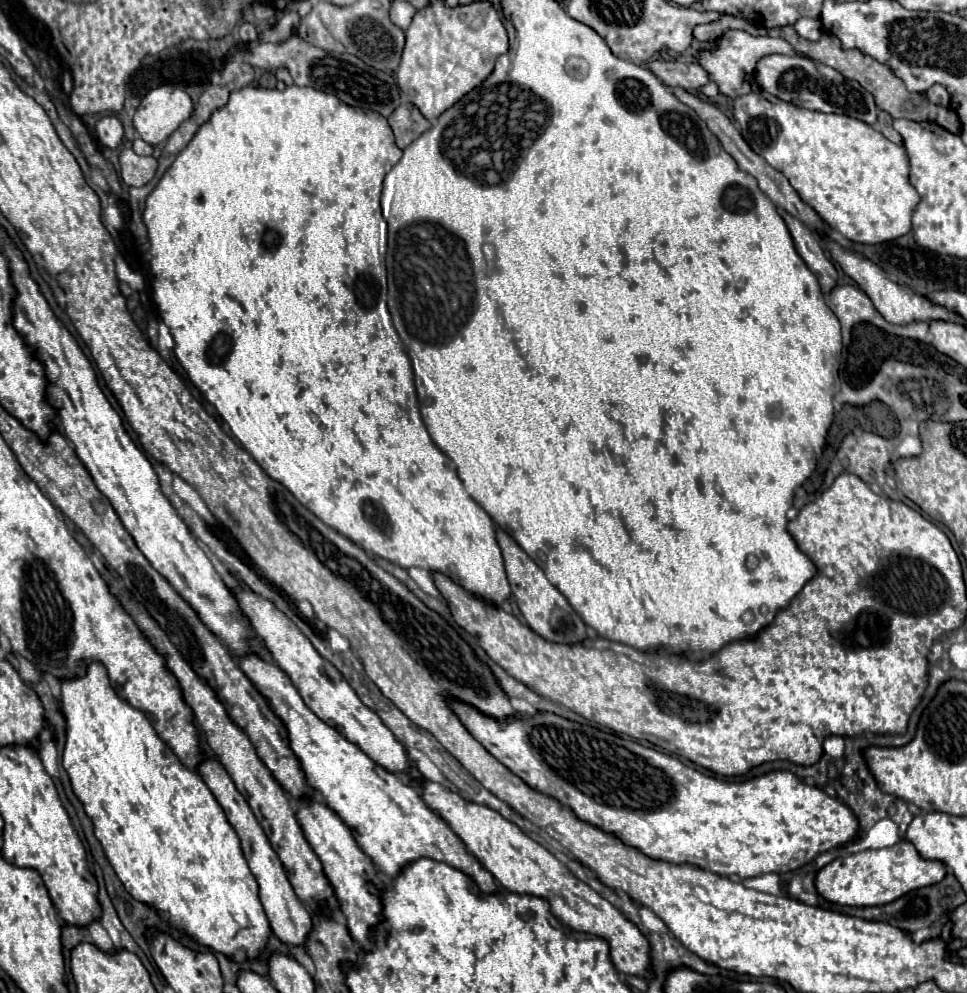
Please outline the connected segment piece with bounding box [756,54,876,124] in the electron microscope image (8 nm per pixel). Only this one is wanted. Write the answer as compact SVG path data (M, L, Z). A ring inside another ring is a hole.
M770 54L758 60L756 64L756 82L762 90L780 100L796 104L800 108L818 110L818 112L834 112L858 118L866 124L876 122L876 104L868 90L864 90L856 80L848 80L830 66L820 64L820 68L806 56L784 56Z

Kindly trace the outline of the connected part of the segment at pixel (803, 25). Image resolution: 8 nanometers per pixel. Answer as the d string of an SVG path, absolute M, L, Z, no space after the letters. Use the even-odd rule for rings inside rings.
M800 18L800 20L794 24L794 28L796 28L796 32L798 32L802 38L806 38L806 40L810 40L810 42L820 40L820 36L822 36L822 24L820 24L820 20L816 20L816 18Z

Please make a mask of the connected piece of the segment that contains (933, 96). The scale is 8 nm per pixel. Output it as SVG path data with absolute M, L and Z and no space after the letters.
M934 84L934 86L926 92L926 96L930 98L930 102L934 102L934 104L938 104L938 106L950 106L950 94L948 94L948 90L946 90L944 86L940 86L940 84Z

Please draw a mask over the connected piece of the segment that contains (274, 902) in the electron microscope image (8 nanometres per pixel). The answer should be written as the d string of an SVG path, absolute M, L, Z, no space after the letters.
M208 758L206 762L202 762L198 766L198 774L202 776L202 780L206 782L206 786L212 790L212 794L216 796L218 804L224 808L226 816L228 816L228 822L232 824L232 828L236 830L236 834L240 836L240 842L242 842L242 850L244 850L244 856L248 860L248 866L252 870L252 874L256 876L258 880L258 886L260 886L260 900L262 900L262 906L266 910L266 916L270 920L270 926L272 926L272 932L284 942L284 944L290 944L290 946L304 946L304 940L308 938L308 932L312 932L312 912L304 906L304 902L298 900L298 896L294 894L288 878L286 878L286 872L284 872L284 866L278 858L278 854L274 852L274 848L270 846L262 826L258 824L258 820L254 818L248 802L244 800L244 796L236 790L232 778L226 774L226 770L222 768L222 764L216 760L216 758Z

